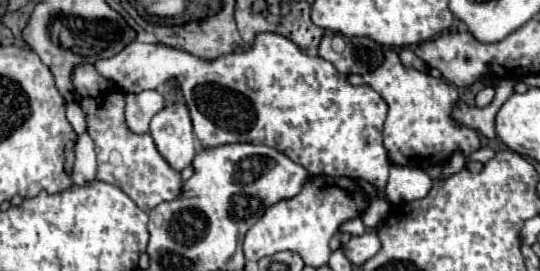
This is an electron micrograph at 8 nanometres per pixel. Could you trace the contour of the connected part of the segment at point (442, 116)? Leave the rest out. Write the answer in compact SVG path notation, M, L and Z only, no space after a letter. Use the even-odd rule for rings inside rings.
M393 50L385 52L385 62L377 70L365 76L349 76L349 82L371 86L389 104L389 114L383 128L383 144L393 164L427 168L447 162L455 150L463 150L463 154L469 156L481 148L479 134L473 128L457 126L451 118L451 108L459 98L455 88L445 80L433 78L431 74L403 66Z

